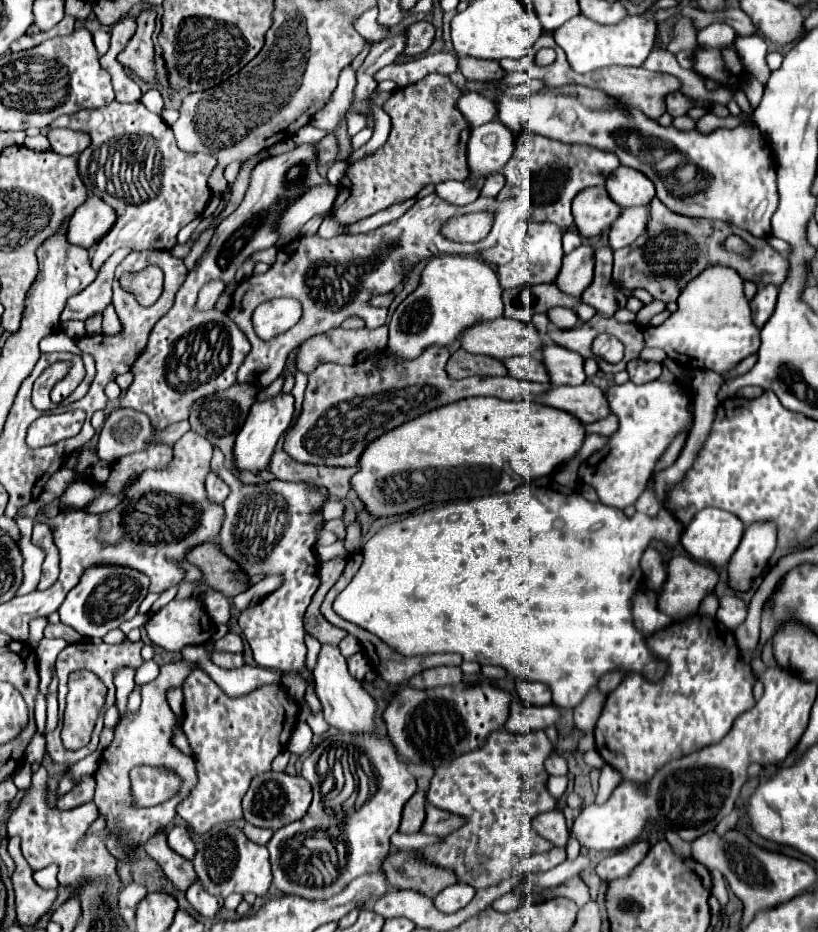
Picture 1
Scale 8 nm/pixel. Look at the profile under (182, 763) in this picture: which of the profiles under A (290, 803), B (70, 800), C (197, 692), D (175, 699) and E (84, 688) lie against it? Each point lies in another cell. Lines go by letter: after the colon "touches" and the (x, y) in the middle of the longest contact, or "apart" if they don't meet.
A: apart
B: touches (94, 787)
C: touches (193, 786)
D: touches (167, 700)
E: apart

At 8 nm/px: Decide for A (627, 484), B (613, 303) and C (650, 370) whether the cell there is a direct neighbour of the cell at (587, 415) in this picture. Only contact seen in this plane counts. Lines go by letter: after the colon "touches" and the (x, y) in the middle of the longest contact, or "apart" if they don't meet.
A: touches (608, 402)
B: apart
C: apart

